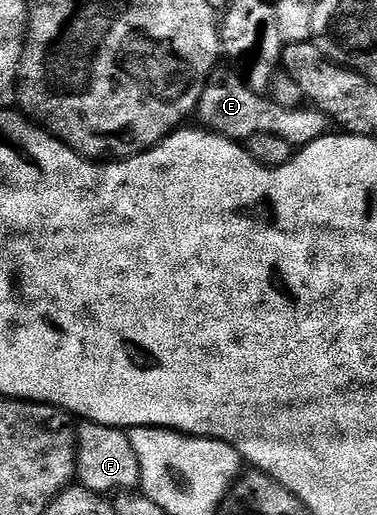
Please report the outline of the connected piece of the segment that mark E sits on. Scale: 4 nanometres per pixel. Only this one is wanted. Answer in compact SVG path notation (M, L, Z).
M232 72L226 73L224 80L216 78L209 83L196 107L195 115L200 116L199 123L207 131L219 132L228 140L246 142L257 134L274 134L274 138L286 138L286 142L290 142L296 150L330 132L330 121L326 113L311 106L278 106L278 102L267 95L254 91L243 75L235 76Z

